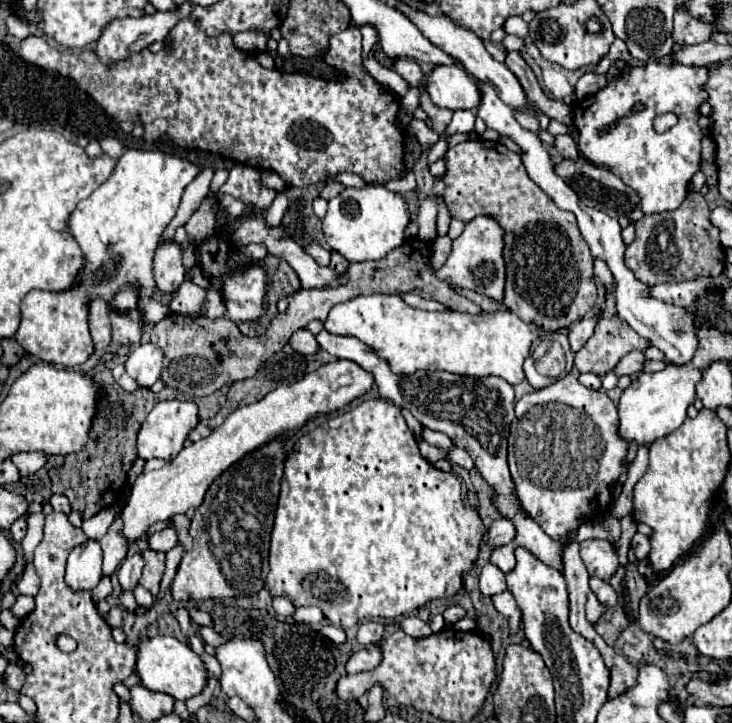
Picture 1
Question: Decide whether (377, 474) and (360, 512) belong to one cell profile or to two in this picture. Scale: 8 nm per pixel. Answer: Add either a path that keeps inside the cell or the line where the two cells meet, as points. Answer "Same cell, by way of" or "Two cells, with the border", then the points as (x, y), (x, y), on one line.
Same cell, by way of (364, 494)

